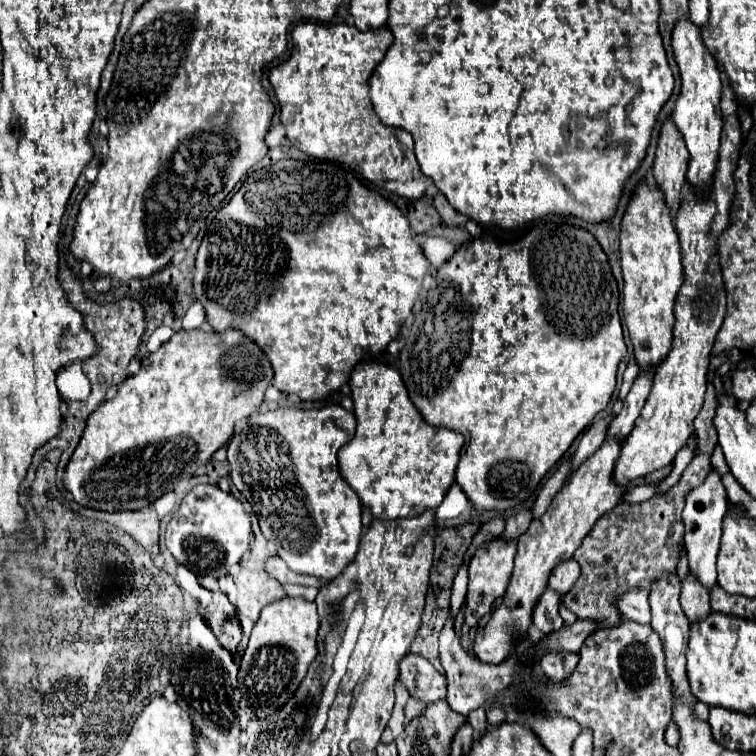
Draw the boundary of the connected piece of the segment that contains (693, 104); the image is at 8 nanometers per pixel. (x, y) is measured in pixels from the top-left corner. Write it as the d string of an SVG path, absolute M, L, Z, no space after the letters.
M678 18L672 30L672 50L674 60L680 70L680 94L672 112L672 118L678 130L684 136L684 142L690 152L688 164L688 182L696 186L698 192L706 194L712 184L712 172L716 170L718 162L718 148L720 148L720 134L722 134L722 114L720 114L720 72L716 68L716 60L706 50L702 42L702 30L688 18Z

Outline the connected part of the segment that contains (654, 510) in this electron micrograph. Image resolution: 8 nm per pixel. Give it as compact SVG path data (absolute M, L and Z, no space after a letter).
M712 356L708 369L708 385L706 390L706 398L704 398L704 406L700 410L700 414L696 416L696 422L694 422L694 428L696 428L696 434L698 434L698 442L700 442L700 454L696 454L692 458L692 462L688 464L688 468L684 470L680 482L676 486L672 486L664 496L654 496L650 498L648 502L644 504L618 504L614 510L606 512L596 524L594 528L586 534L586 538L582 540L580 548L576 550L574 558L578 560L580 568L582 568L582 574L580 578L576 580L576 584L572 586L572 590L564 596L564 604L572 610L572 612L580 612L578 616L580 618L594 618L594 620L600 620L600 626L602 628L608 628L608 626L616 626L620 624L620 612L612 606L612 594L620 594L620 590L632 590L634 586L644 586L646 590L650 590L650 580L662 576L664 572L674 572L676 570L676 564L678 564L678 552L680 552L680 546L684 542L684 524L682 524L682 508L684 508L684 494L688 494L688 490L696 488L696 484L700 484L706 476L708 476L708 470L712 468L710 466L710 454L718 442L716 438L716 426L714 426L714 416L716 416L716 388L714 388L714 372L723 363L724 358L720 356Z

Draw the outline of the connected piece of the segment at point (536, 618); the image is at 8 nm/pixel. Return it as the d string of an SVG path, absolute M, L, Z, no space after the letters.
M550 586L544 590L544 594L538 598L534 612L532 612L532 624L542 632L550 634L552 630L560 630L564 626L564 620L558 614L558 604L560 604L560 594L556 594Z

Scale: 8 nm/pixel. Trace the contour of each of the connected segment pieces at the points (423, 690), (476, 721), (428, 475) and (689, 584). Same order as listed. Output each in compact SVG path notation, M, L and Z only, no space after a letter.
M408 654L400 662L400 682L410 696L422 702L438 702L446 698L446 676L440 673L426 658Z
M476 708L468 714L468 724L476 730L476 734L482 734L488 728L488 720L486 720L486 712L484 708Z
M360 362L356 370L352 370L348 386L352 390L354 414L358 426L354 438L346 442L346 446L342 446L338 452L342 478L358 494L362 504L370 506L374 518L382 518L382 520L408 518L408 516L422 514L422 510L438 508L440 502L444 500L444 494L454 484L454 472L456 472L460 450L464 446L464 436L448 428L430 426L422 418L422 414L410 402L406 386L396 366L378 364L378 362Z
M688 572L688 576L682 582L680 604L690 622L706 618L710 612L710 592L698 582L698 578L692 572Z

